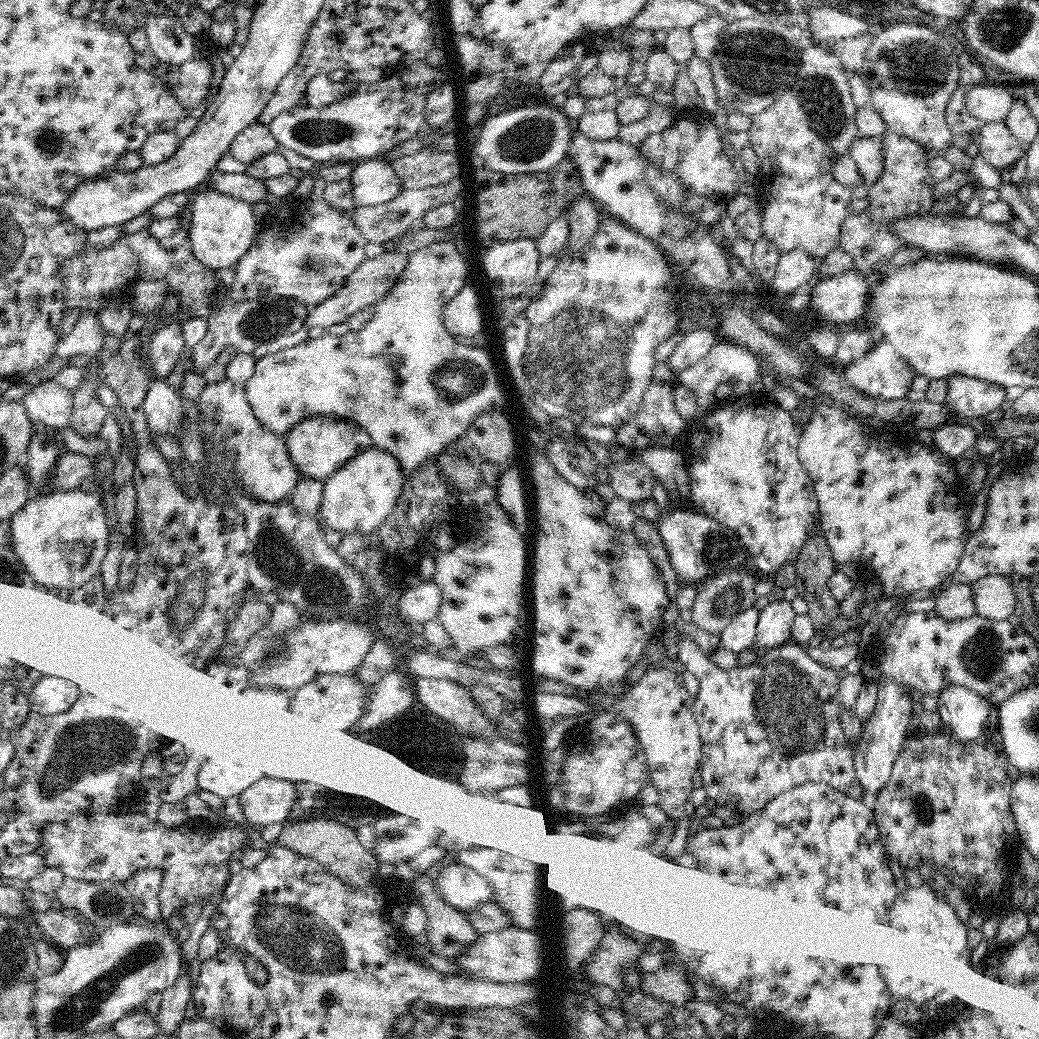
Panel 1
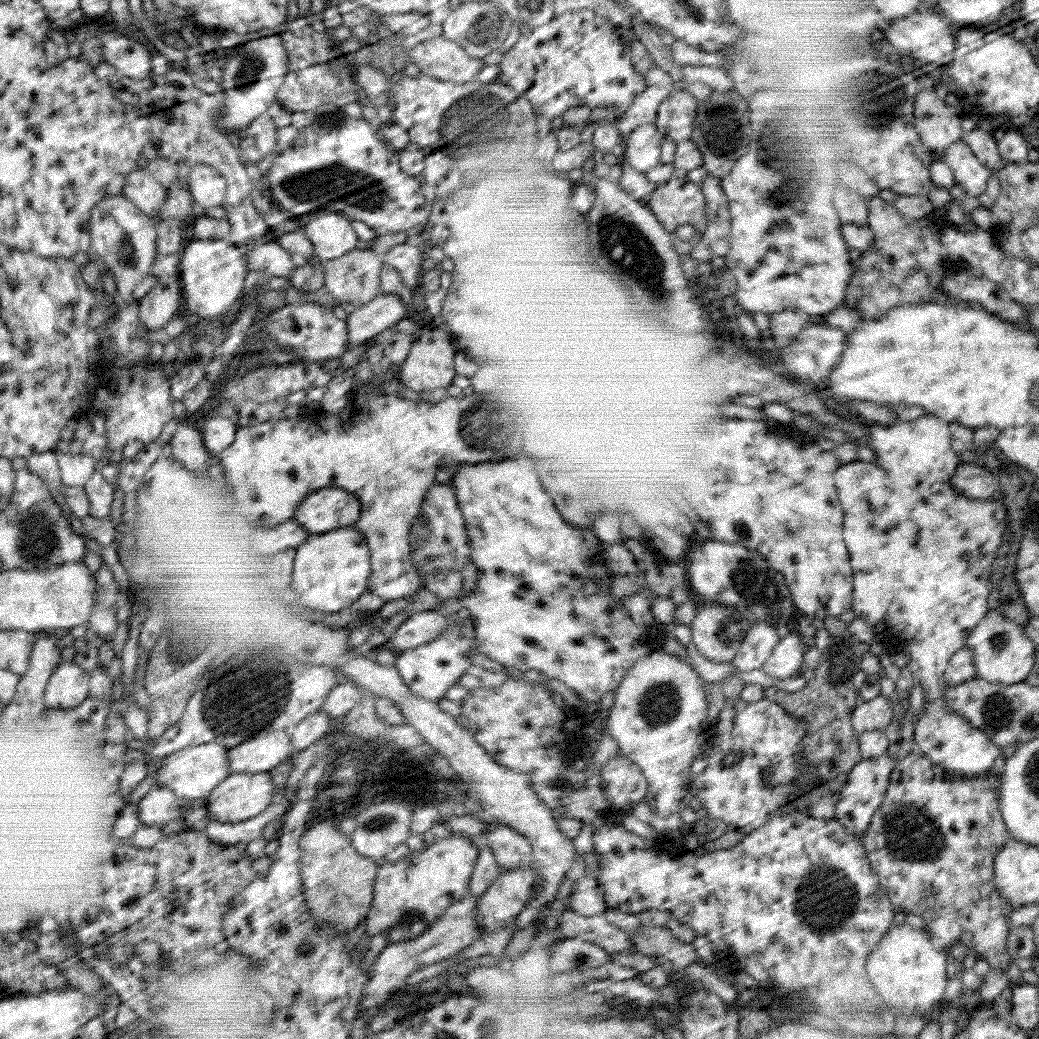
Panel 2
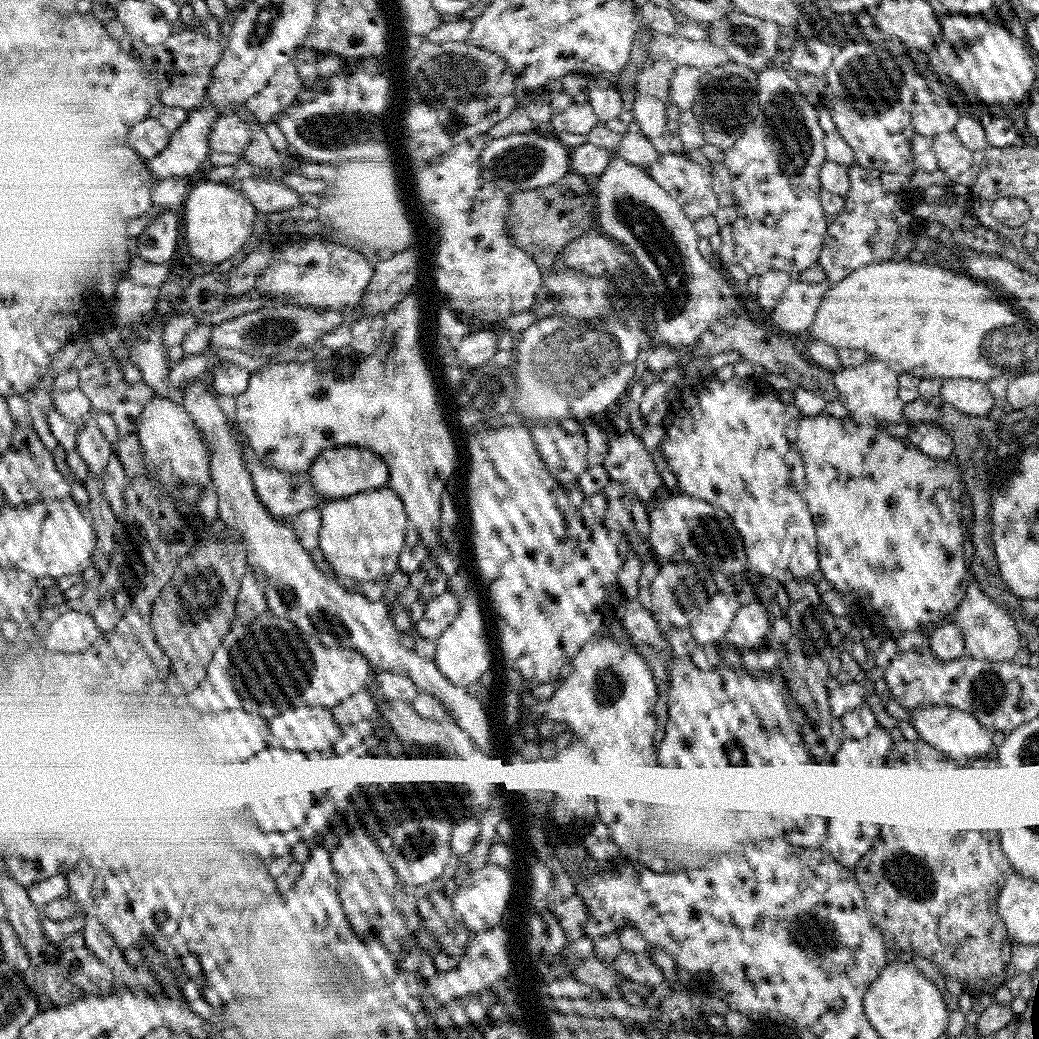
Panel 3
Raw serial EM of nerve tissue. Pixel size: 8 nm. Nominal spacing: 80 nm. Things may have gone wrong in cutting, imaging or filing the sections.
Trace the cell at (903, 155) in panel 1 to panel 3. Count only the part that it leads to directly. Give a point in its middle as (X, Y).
(864, 234)

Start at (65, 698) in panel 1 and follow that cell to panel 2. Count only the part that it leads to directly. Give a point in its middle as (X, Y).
(68, 687)

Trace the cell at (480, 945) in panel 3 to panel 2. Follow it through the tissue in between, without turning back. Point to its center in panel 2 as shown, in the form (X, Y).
(457, 929)

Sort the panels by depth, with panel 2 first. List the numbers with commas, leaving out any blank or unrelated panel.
2, 3, 1

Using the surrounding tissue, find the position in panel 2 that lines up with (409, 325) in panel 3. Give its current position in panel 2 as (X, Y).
(370, 369)

